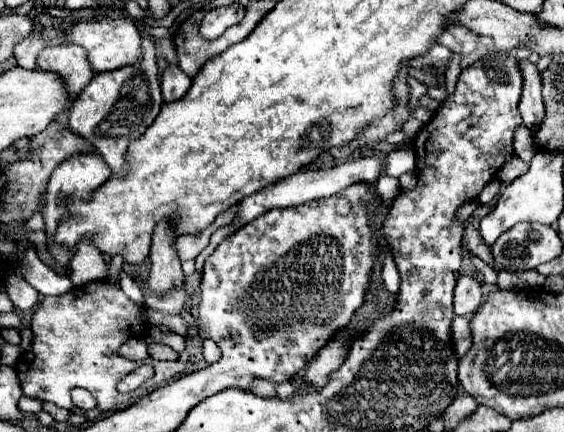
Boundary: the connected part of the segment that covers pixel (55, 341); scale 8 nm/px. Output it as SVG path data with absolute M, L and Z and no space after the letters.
M96 280L96 282L84 284L84 286L76 286L74 290L70 290L68 294L62 294L62 296L46 296L40 302L38 310L34 312L34 316L32 316L32 330L34 330L32 348L18 358L16 372L18 372L18 378L20 378L22 392L26 396L30 396L30 398L38 398L38 400L44 400L44 402L54 402L54 404L58 404L58 406L62 406L66 410L78 412L78 408L70 400L70 390L78 386L78 388L86 388L88 392L92 392L92 396L98 400L98 410L100 412L114 410L120 404L120 398L122 398L122 394L116 390L118 380L122 376L134 372L142 364L152 364L154 368L158 368L156 374L154 374L154 378L156 378L154 382L166 382L172 376L176 376L176 372L178 372L178 368L172 372L170 366L156 364L150 358L144 360L144 362L130 362L130 360L120 358L118 354L114 354L114 350L118 350L126 340L140 338L142 332L146 336L148 328L150 326L148 326L146 308L132 302L120 290L118 284L112 284L108 280Z

